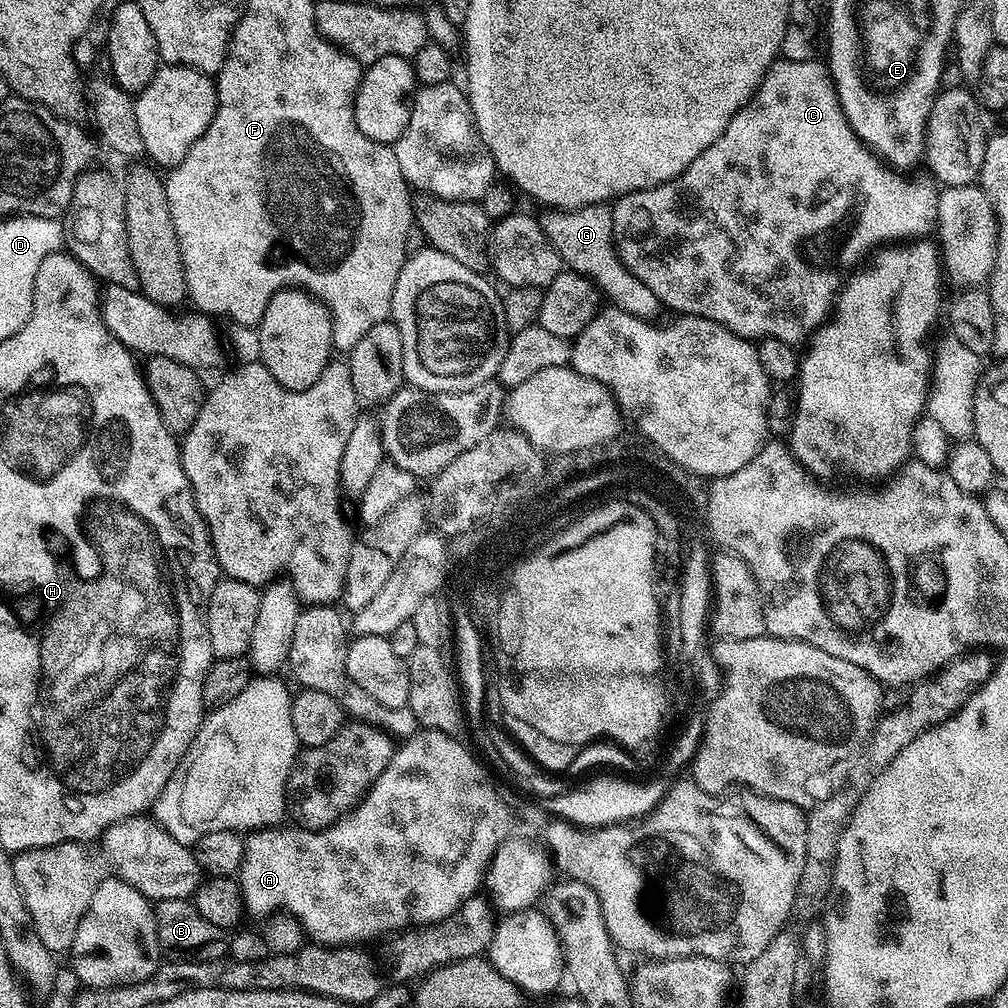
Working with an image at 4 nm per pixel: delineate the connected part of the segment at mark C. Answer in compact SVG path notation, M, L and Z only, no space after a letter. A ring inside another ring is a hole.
M777 59L776 63L768 68L768 73L762 78L762 82L756 93L750 98L750 102L746 102L746 106L742 106L742 110L738 110L734 114L734 118L730 118L726 130L722 130L720 137L710 146L706 146L706 150L702 150L702 154L698 154L698 158L694 158L694 162L690 162L690 166L681 176L676 176L673 180L667 180L666 183L653 188L628 192L615 201L612 208L612 239L615 251L618 253L621 263L628 268L629 272L634 273L646 286L650 286L650 290L654 290L654 294L658 294L660 303L665 309L673 308L676 314L701 316L707 320L713 320L721 324L722 327L729 328L734 335L741 336L743 340L759 342L766 338L776 338L793 346L800 346L800 343L803 345L812 333L829 319L838 293L846 284L846 277L853 270L861 267L859 262L832 262L832 260L830 262L818 262L818 244L820 244L820 240L824 240L824 238L818 238L818 236L834 234L834 228L832 230L826 228L826 226L832 224L832 214L824 214L822 202L826 202L826 200L834 202L834 198L832 198L834 188L840 186L838 176L844 182L846 180L844 174L850 172L852 168L860 168L860 166L868 168L870 176L874 176L876 172L882 174L882 184L876 186L882 192L882 196L874 196L874 198L882 198L882 202L880 202L882 204L882 214L878 214L880 220L876 220L876 222L874 222L874 216L870 214L872 222L866 222L866 224L862 222L858 232L856 230L848 232L844 228L842 228L842 232L836 232L836 234L856 234L854 240L850 242L850 248L852 248L850 254L856 252L856 254L870 256L878 244L886 244L894 240L912 242L917 238L927 237L924 235L935 229L936 219L938 218L938 198L940 197L937 185L931 179L928 179L929 181L911 180L908 176L902 176L894 172L895 169L889 167L872 148L860 139L856 131L850 126L850 122L842 110L836 87L832 81L832 73L829 72L827 63L821 62L819 59Z

